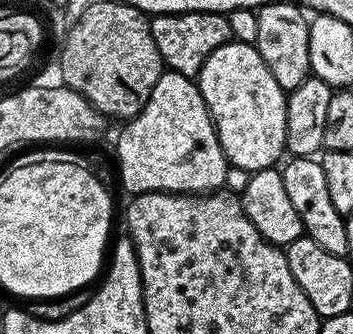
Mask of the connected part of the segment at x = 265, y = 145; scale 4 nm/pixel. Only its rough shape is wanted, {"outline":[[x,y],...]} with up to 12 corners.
{"outline":[[254,43],[197,83],[232,169],[276,167],[287,96]]}

